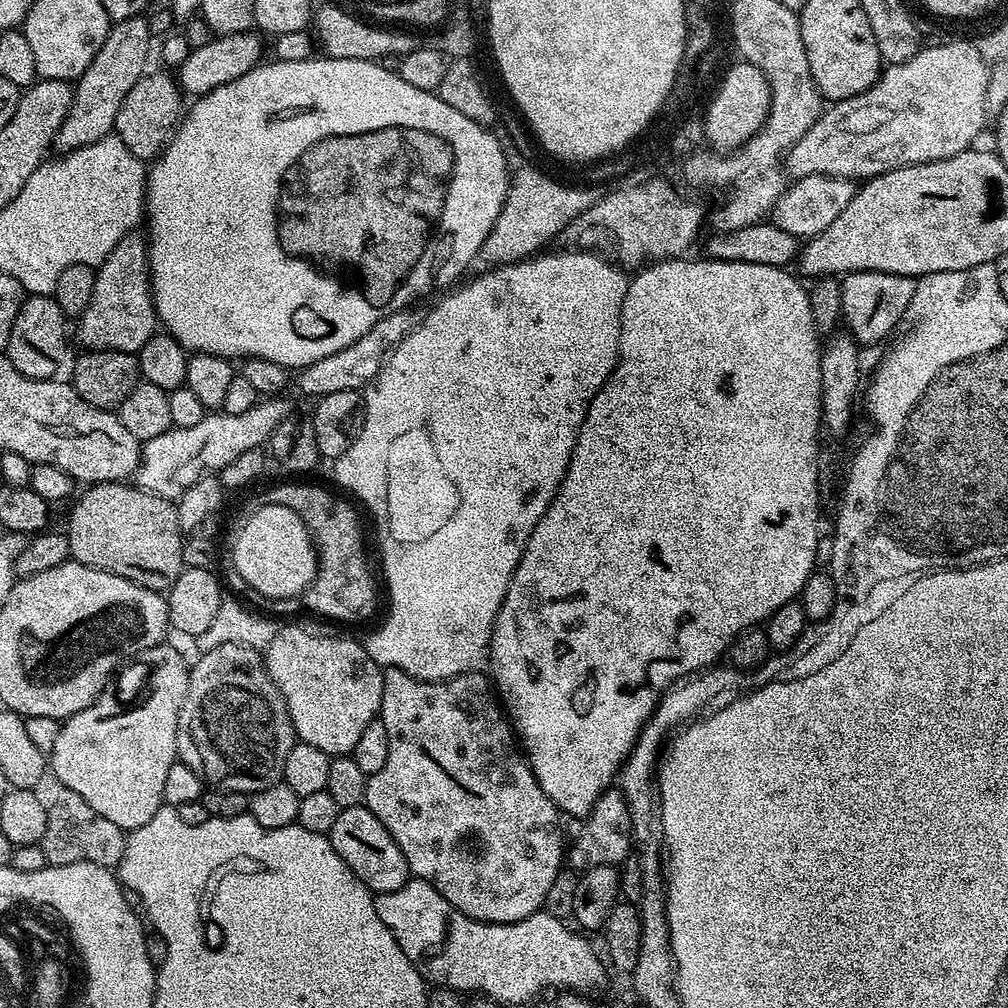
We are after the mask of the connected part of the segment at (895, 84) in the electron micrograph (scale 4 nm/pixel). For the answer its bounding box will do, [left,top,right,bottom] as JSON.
[782,40,989,182]

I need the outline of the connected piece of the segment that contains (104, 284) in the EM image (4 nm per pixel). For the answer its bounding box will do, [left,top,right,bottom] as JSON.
[74,230,158,353]

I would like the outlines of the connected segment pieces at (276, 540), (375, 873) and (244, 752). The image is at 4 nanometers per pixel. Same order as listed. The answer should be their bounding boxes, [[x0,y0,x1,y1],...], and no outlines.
[[231,506,316,598],[327,806,410,894],[176,642,298,794]]

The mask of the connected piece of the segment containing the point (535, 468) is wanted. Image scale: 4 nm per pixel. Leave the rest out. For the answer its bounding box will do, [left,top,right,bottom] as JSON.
[331,250,629,680]

